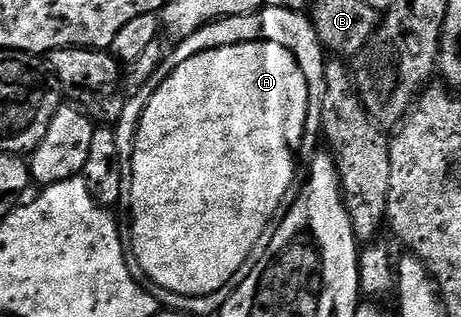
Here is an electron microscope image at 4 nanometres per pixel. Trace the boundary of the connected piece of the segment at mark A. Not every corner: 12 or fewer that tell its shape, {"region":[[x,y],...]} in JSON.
{"region":[[280,44],[184,60],[144,108],[128,246],[203,298],[294,182]]}

